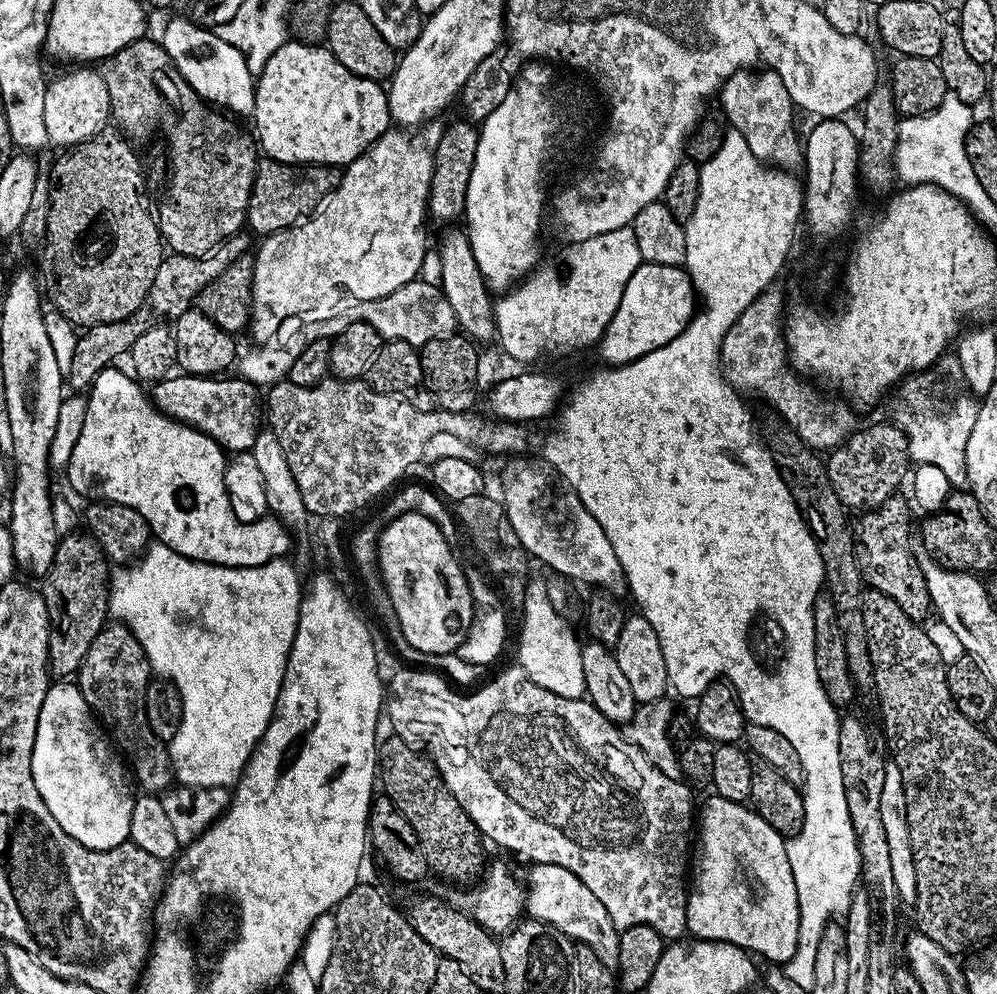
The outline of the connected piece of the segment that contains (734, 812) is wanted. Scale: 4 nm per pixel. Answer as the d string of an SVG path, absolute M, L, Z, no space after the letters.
M709 794L701 808L699 805L698 832L699 828L700 869L696 872L696 881L693 884L691 881L688 888L687 931L698 940L721 940L757 957L765 956L765 961L781 966L787 964L796 953L800 911L785 837L747 803L727 800L715 794Z

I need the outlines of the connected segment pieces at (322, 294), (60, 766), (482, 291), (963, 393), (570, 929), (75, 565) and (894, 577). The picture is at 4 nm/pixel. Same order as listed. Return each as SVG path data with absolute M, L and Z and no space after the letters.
M389 130L384 135L378 137L368 148L368 151L361 154L357 160L343 169L344 177L340 180L340 185L332 193L321 195L320 203L316 205L314 211L307 218L301 219L292 225L291 228L283 228L280 232L272 232L263 237L259 242L260 249L255 249L254 259L254 282L252 283L252 311L250 313L250 333L256 339L255 343L260 346L267 345L276 336L276 331L283 326L284 320L291 316L300 316L303 312L321 312L321 317L327 318L337 312L345 312L350 306L358 302L370 302L378 298L386 298L394 294L402 286L406 286L411 280L417 279L420 275L420 267L424 261L426 245L424 245L424 216L426 217L426 205L428 194L432 187L432 152L423 152L420 148L412 145L412 140L407 136L407 131Z
M75 682L48 685L48 693L38 714L32 777L34 786L38 786L38 794L42 794L42 802L46 802L46 810L54 814L54 822L58 822L70 838L82 842L82 846L110 850L128 840L133 785L121 757L114 751Z
M448 226L440 236L438 251L442 262L442 278L438 285L443 292L446 302L450 302L451 309L456 315L459 331L473 341L493 339L496 336L496 318L494 315L494 300L490 289L485 284L482 274L478 270L478 262L474 262L474 250L468 241L467 231L460 226Z
M955 354L941 356L932 367L901 380L891 396L890 420L904 431L909 457L916 464L938 466L953 489L963 489L968 484L966 444L970 442L970 430L974 430L974 418L978 418L980 405L964 384L958 357Z
M532 864L529 869L528 880L526 879L527 915L554 926L577 945L587 946L605 968L615 969L620 932L614 926L610 914L606 914L606 906L594 898L594 893L587 888L586 882L557 864Z
M76 535L59 537L52 569L42 578L42 595L48 611L48 671L56 678L75 677L90 646L94 646L94 638L110 620L110 561L91 536Z
M897 494L886 498L882 506L867 509L857 524L855 521L856 561L863 583L868 588L894 598L894 602L898 602L898 606L906 610L911 620L924 622L929 619L932 600L928 597L928 587L920 569L918 552L912 549L914 524L912 528L912 516L908 513L909 501L904 501L902 497L903 495Z

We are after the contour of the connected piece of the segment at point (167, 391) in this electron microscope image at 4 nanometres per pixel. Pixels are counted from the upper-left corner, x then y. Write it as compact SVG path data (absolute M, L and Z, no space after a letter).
M169 374L151 385L150 399L162 415L214 438L225 453L251 452L262 431L257 385L243 378L224 379L228 378Z

